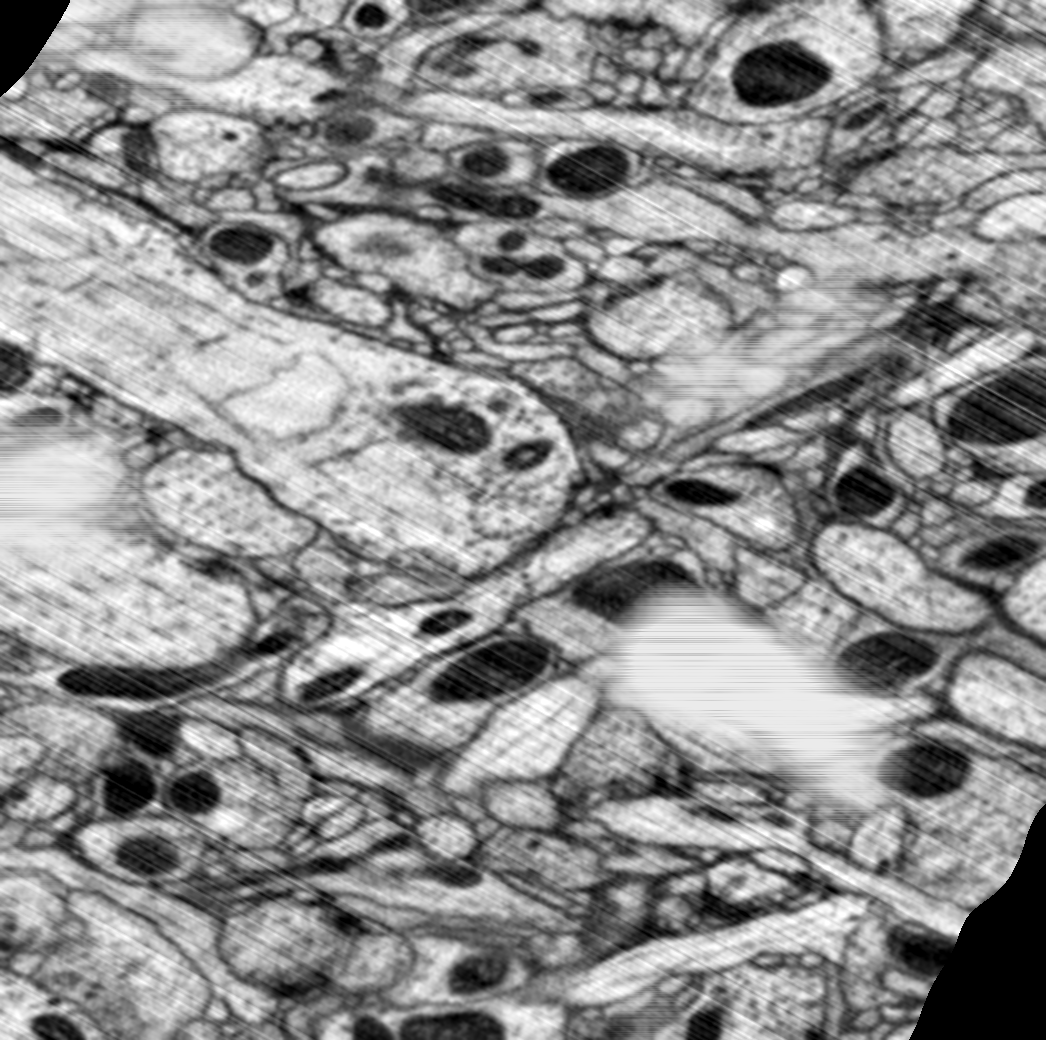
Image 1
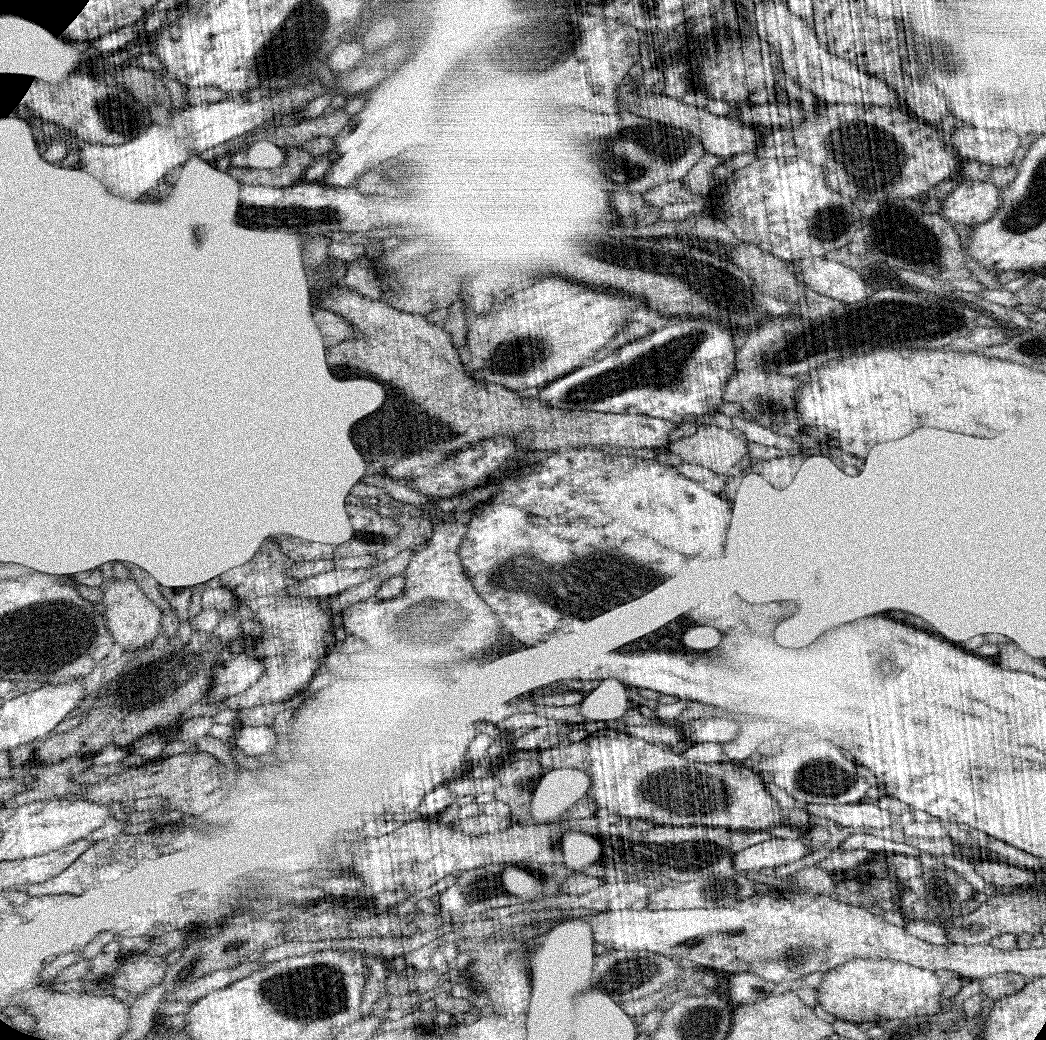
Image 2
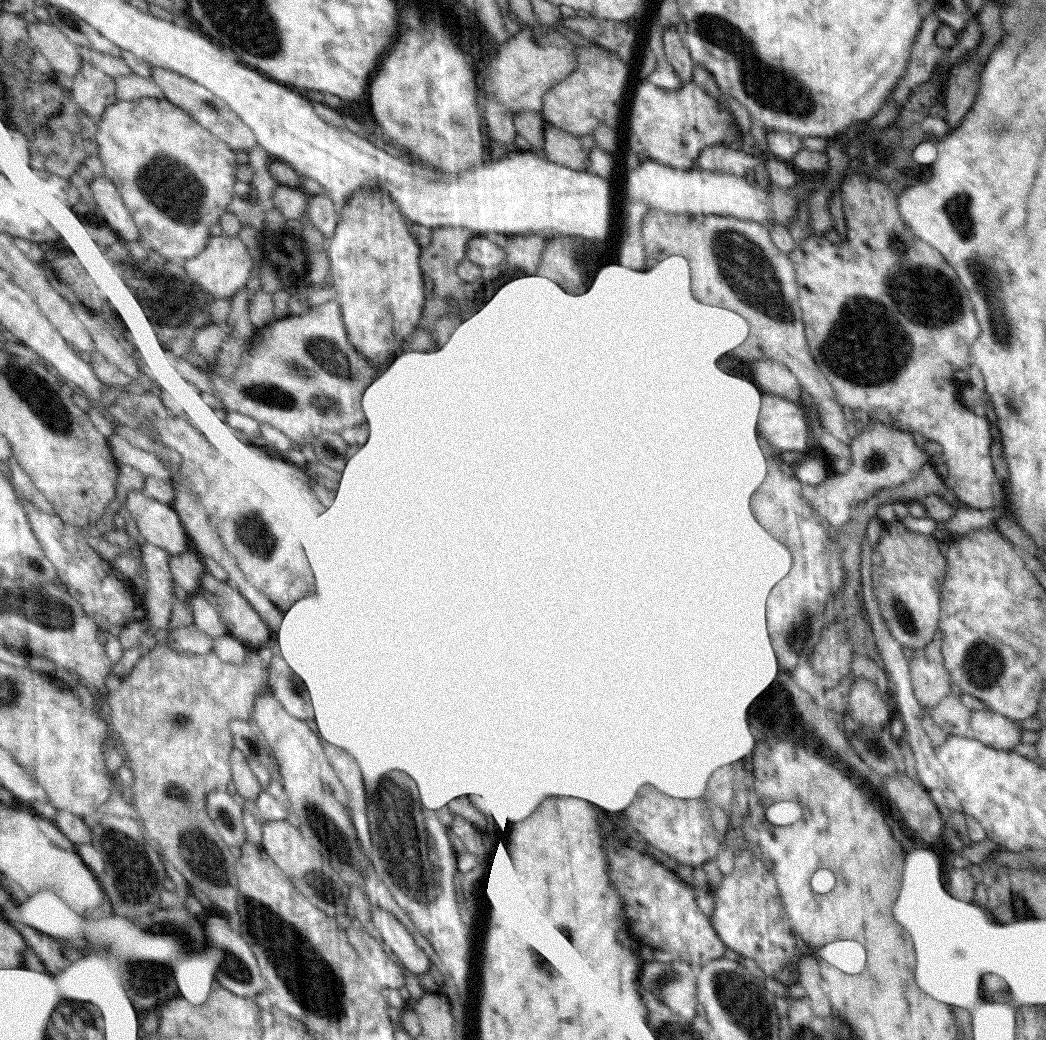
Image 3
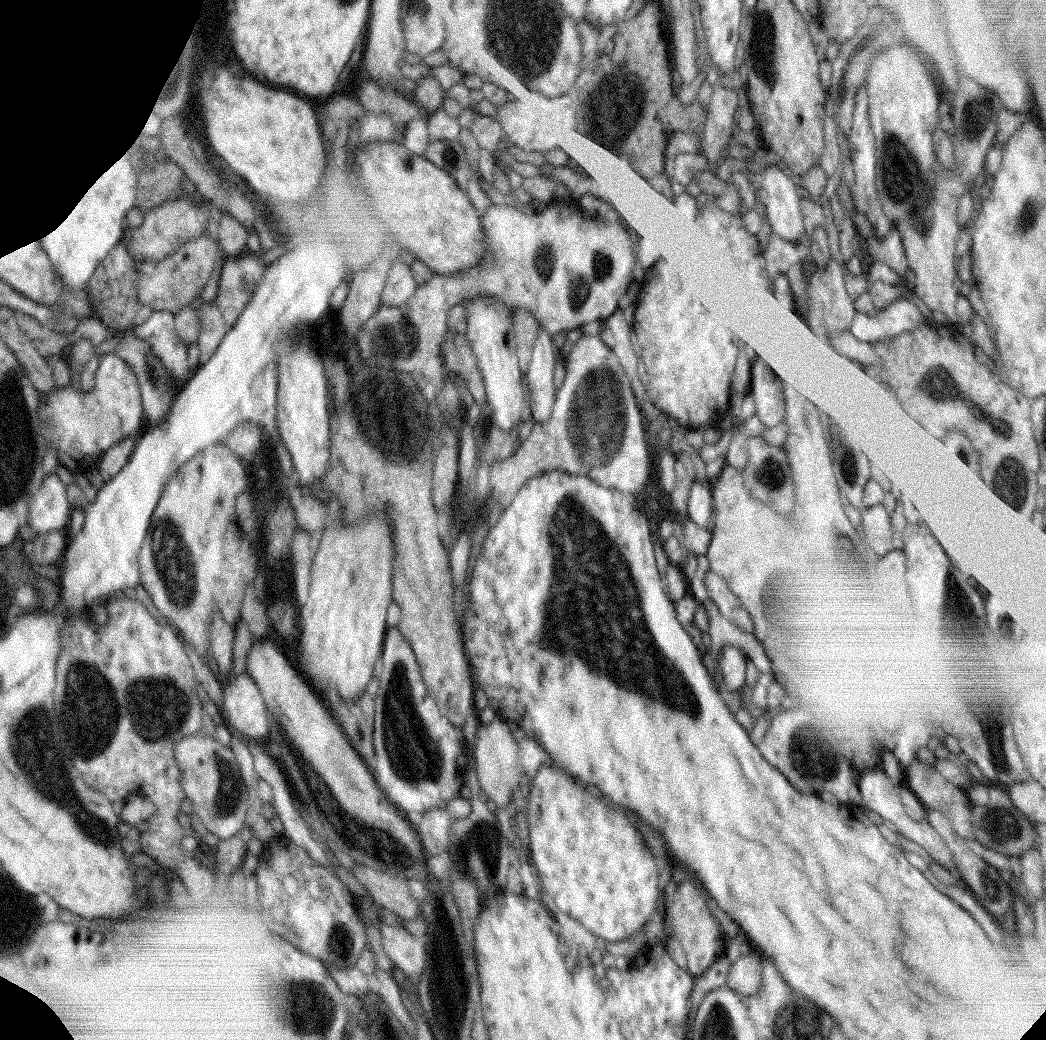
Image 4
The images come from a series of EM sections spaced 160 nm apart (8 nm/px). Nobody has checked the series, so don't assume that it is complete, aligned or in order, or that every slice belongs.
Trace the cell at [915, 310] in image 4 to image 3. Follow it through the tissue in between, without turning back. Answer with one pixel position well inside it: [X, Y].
[193, 640]

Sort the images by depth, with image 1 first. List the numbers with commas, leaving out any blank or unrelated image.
1, 2, 4, 3

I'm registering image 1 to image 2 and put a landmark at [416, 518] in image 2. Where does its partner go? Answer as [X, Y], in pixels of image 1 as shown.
[620, 505]

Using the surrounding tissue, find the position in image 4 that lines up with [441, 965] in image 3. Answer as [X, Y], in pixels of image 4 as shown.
[885, 751]

